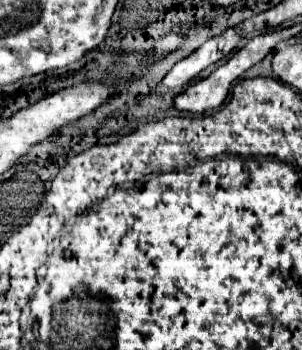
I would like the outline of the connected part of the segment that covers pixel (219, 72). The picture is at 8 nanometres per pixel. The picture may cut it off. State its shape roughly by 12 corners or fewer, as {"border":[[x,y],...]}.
{"border":[[276,32],[252,38],[174,100],[192,114],[216,110],[232,82],[260,62]]}

